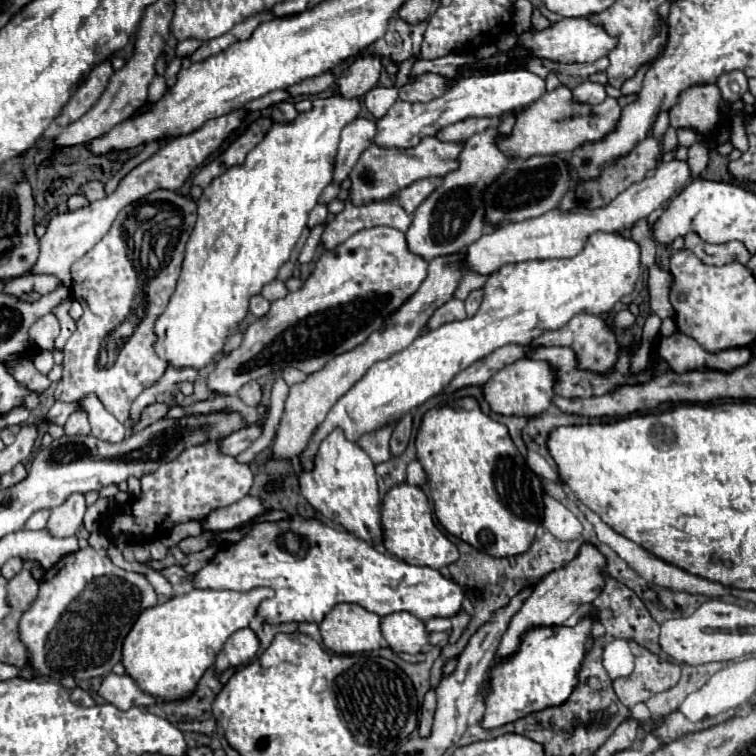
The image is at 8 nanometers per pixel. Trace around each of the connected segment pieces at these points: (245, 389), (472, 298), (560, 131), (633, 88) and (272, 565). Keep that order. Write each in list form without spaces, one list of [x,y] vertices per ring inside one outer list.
[[[251,381],[249,385],[243,385],[237,393],[245,405],[259,405],[261,401],[261,387],[257,381]]]
[[[481,289],[473,291],[473,293],[467,297],[467,301],[465,301],[465,307],[467,307],[467,315],[469,315],[469,317],[473,317],[473,315],[477,313],[477,309],[479,309],[481,301],[483,301],[483,291],[481,291]]]
[[[561,85],[555,91],[539,97],[535,103],[527,105],[523,111],[519,111],[511,137],[501,139],[499,145],[505,153],[509,153],[517,159],[529,159],[533,155],[569,153],[575,147],[583,145],[585,141],[603,139],[609,131],[613,131],[619,115],[621,115],[621,107],[619,107],[617,99],[607,97],[599,105],[575,103],[571,97],[571,91]]]
[[[643,65],[637,73],[635,73],[635,77],[633,79],[629,79],[629,81],[625,81],[623,83],[623,87],[621,87],[621,93],[623,95],[629,95],[629,93],[637,93],[639,89],[641,89],[641,83],[643,83],[643,75],[645,75],[645,71],[649,69],[649,65]]]
[[[293,517],[287,521],[263,521],[249,529],[245,537],[237,543],[219,547],[215,557],[195,573],[193,587],[197,589],[233,589],[233,591],[251,591],[255,587],[271,587],[275,595],[263,599],[257,615],[271,625],[279,623],[321,623],[323,617],[337,603],[357,603],[363,609],[385,617],[395,611],[407,611],[419,617],[421,621],[431,617],[453,617],[461,611],[465,591],[455,585],[451,579],[445,579],[439,571],[431,567],[415,567],[393,555],[379,553],[375,547],[367,545],[359,537],[347,533],[341,527],[329,527],[319,519]]]

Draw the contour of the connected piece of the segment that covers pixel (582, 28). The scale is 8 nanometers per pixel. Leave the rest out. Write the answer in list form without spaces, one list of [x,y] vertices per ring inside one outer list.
[[[587,17],[577,19],[561,19],[553,23],[551,27],[543,31],[527,31],[519,35],[519,47],[525,49],[531,57],[549,59],[555,63],[589,63],[605,57],[613,47],[617,45],[617,39],[607,35],[605,29],[599,25],[593,25]]]

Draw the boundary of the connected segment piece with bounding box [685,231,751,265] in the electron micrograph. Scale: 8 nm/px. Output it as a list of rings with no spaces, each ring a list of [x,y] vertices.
[[[687,233],[685,235],[685,247],[693,251],[703,263],[707,265],[727,265],[727,263],[741,263],[747,265],[751,259],[751,253],[741,241],[727,241],[721,245],[711,245],[705,243],[697,233]]]

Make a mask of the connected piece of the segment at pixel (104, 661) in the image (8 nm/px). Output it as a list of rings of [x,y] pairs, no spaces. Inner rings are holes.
[[[93,547],[65,555],[53,569],[45,571],[35,601],[29,603],[27,611],[19,619],[19,639],[27,647],[31,659],[17,677],[35,679],[35,675],[43,675],[55,681],[61,681],[63,677],[87,681],[111,673],[113,665],[121,661],[121,645],[125,635],[137,621],[139,613],[153,605],[157,605],[157,595],[145,575],[113,565],[105,553],[99,553]]]

